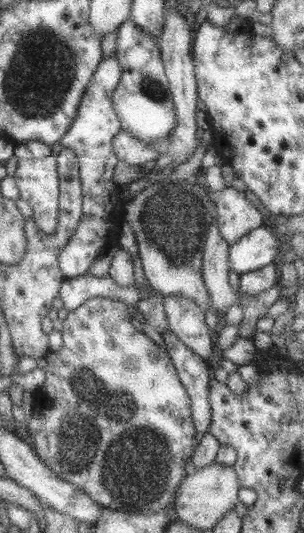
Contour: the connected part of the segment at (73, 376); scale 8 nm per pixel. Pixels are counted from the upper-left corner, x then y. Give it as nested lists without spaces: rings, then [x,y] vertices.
[[[96,297],[77,310],[70,311],[65,320],[65,348],[60,352],[51,352],[48,356],[47,381],[36,394],[33,417],[29,420],[28,430],[34,439],[39,456],[57,471],[64,479],[74,482],[79,489],[86,491],[96,502],[113,510],[125,510],[135,514],[155,515],[163,512],[175,503],[180,486],[188,475],[188,462],[198,449],[198,430],[195,420],[194,402],[190,390],[182,381],[175,360],[169,355],[168,348],[161,348],[145,331],[141,332],[130,321],[130,317],[141,316],[137,305],[125,303],[119,299]]]

